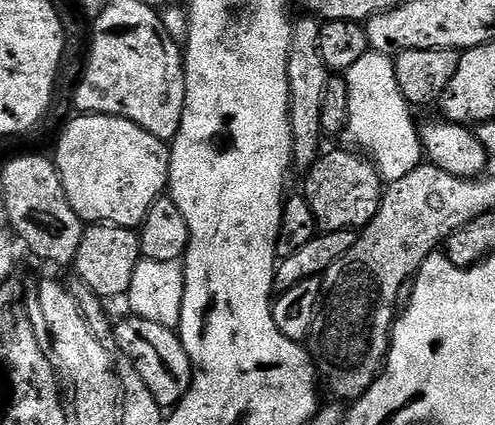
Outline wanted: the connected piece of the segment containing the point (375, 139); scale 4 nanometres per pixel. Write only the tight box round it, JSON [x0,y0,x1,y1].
[344,52,423,183]

